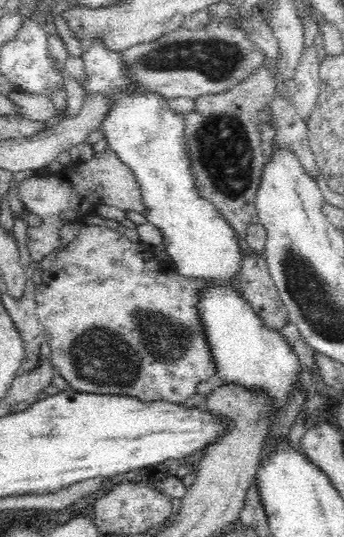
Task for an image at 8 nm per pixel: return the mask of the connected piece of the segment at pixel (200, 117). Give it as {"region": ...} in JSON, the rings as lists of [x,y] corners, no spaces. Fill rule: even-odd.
{"region":[[[267,63],[228,91],[194,99],[193,113],[179,113],[185,120],[188,158],[190,170],[196,178],[196,188],[228,220],[240,243],[246,235],[248,225],[259,223],[256,191],[260,187],[266,162],[260,137],[260,122],[266,123],[262,109],[271,102],[276,84],[277,80]]]}

